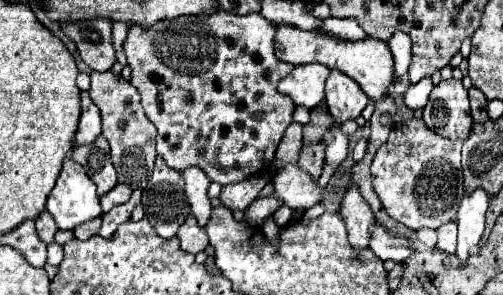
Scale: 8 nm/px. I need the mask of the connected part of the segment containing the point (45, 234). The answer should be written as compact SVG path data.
M43 210L43 212L37 216L35 224L37 224L37 234L39 234L39 238L41 238L43 242L51 244L53 238L55 238L55 232L59 230L57 224L55 224L55 220L51 218L51 214L47 214L47 212Z

